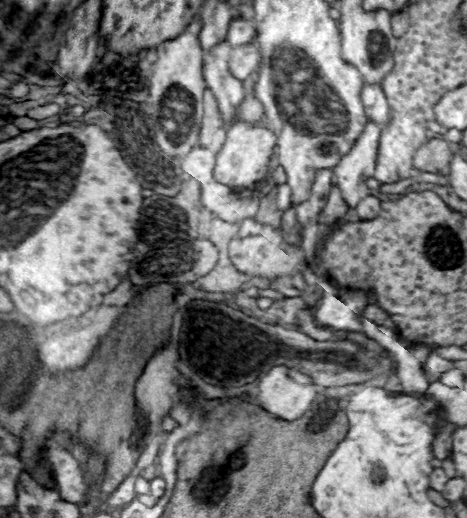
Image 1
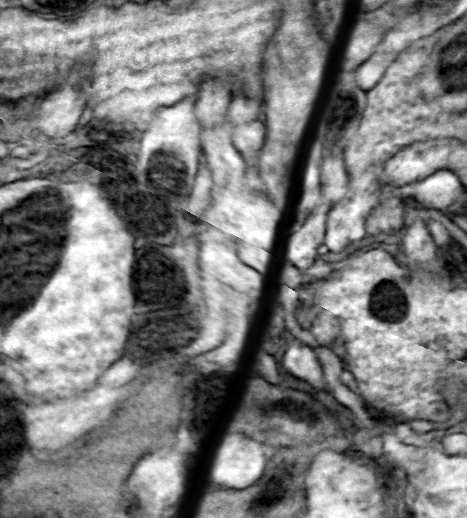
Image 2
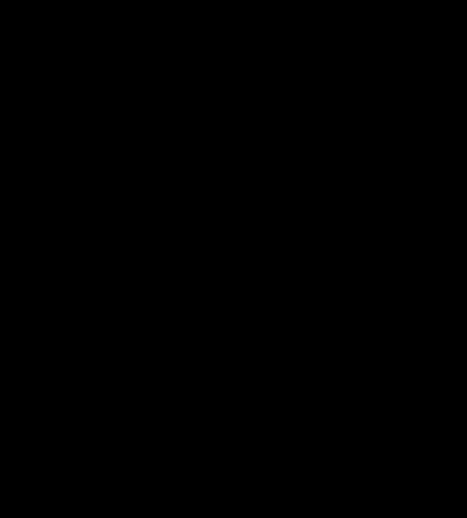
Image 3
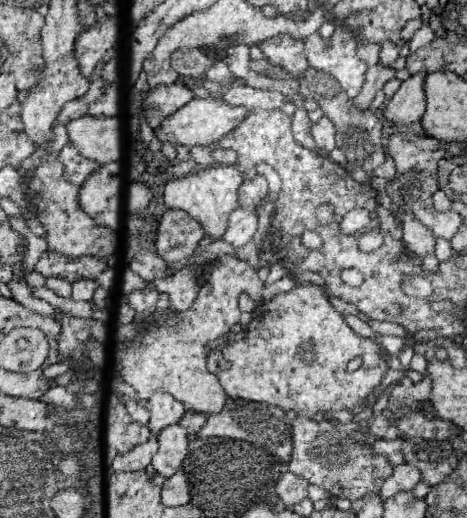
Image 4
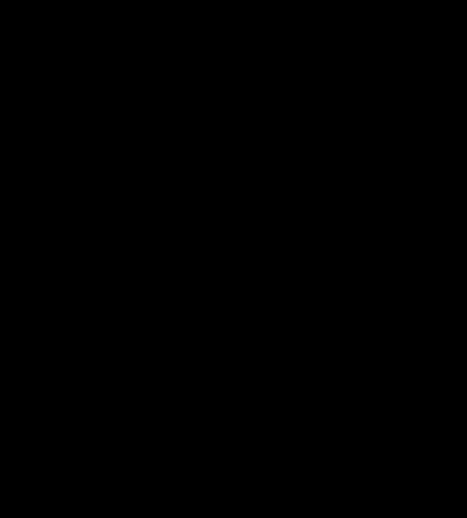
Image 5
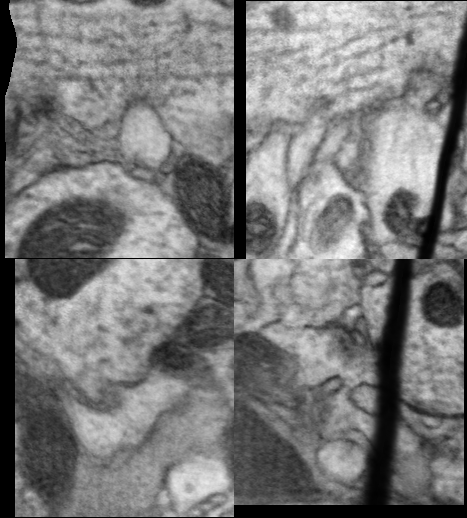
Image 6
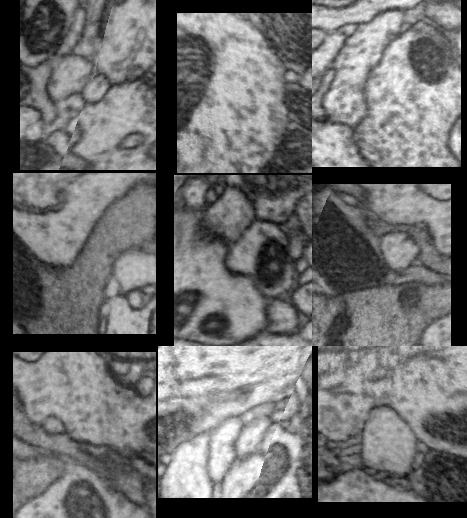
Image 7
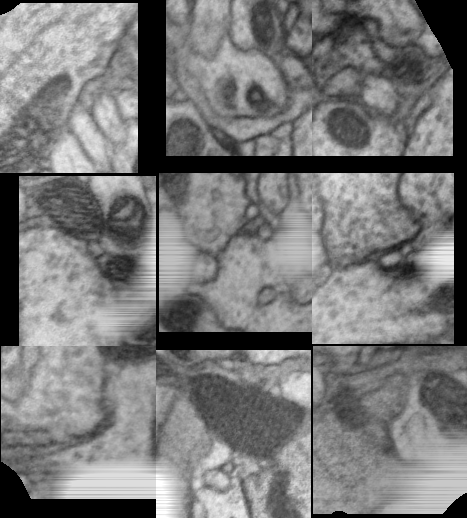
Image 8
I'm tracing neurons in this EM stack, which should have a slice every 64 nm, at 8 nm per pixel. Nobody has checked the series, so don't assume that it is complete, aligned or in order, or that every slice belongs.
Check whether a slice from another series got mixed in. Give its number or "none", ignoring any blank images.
4

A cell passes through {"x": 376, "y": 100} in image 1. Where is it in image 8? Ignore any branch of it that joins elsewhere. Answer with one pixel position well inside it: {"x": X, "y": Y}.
{"x": 292, "y": 67}

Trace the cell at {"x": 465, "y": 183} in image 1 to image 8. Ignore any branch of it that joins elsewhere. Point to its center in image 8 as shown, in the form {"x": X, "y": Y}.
{"x": 380, "y": 93}

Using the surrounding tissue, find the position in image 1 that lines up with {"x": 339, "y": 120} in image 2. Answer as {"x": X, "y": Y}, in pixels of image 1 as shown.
{"x": 376, "y": 63}

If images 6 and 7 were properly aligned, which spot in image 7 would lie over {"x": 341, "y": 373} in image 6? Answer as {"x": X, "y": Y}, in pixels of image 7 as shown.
{"x": 139, "y": 129}

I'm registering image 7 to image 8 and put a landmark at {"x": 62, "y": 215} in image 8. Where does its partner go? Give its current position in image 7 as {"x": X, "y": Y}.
{"x": 274, "y": 29}

